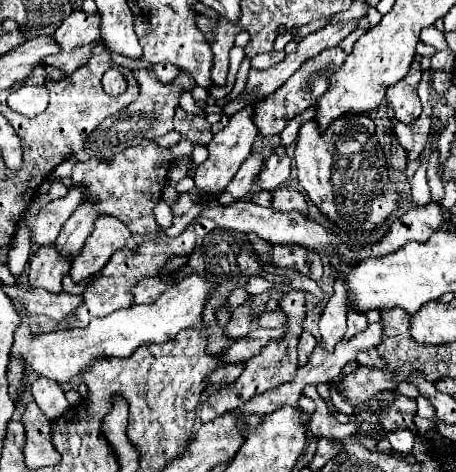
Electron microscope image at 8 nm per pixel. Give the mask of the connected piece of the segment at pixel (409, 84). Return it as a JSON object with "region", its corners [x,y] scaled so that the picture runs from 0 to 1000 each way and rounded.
{"region":[[[906,129],[893,163],[849,189],[849,218],[862,227],[866,248],[879,261],[906,261],[923,244],[923,218],[914,206],[914,180],[923,172],[923,133]]]}

